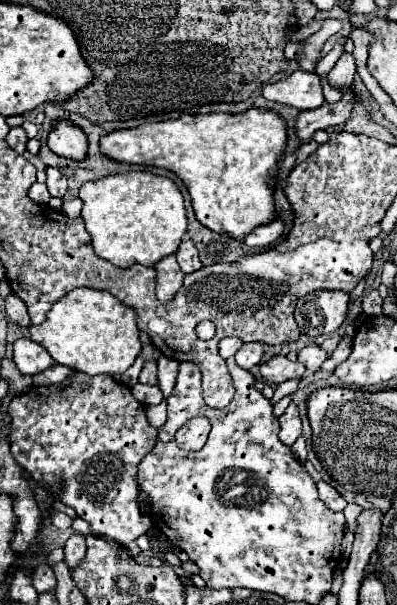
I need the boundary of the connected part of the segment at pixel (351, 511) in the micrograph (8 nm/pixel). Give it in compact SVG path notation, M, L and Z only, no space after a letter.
M348 503L346 509L344 509L344 515L346 515L346 521L348 521L348 529L354 531L356 529L356 515L362 513L362 507L358 507L356 503Z

